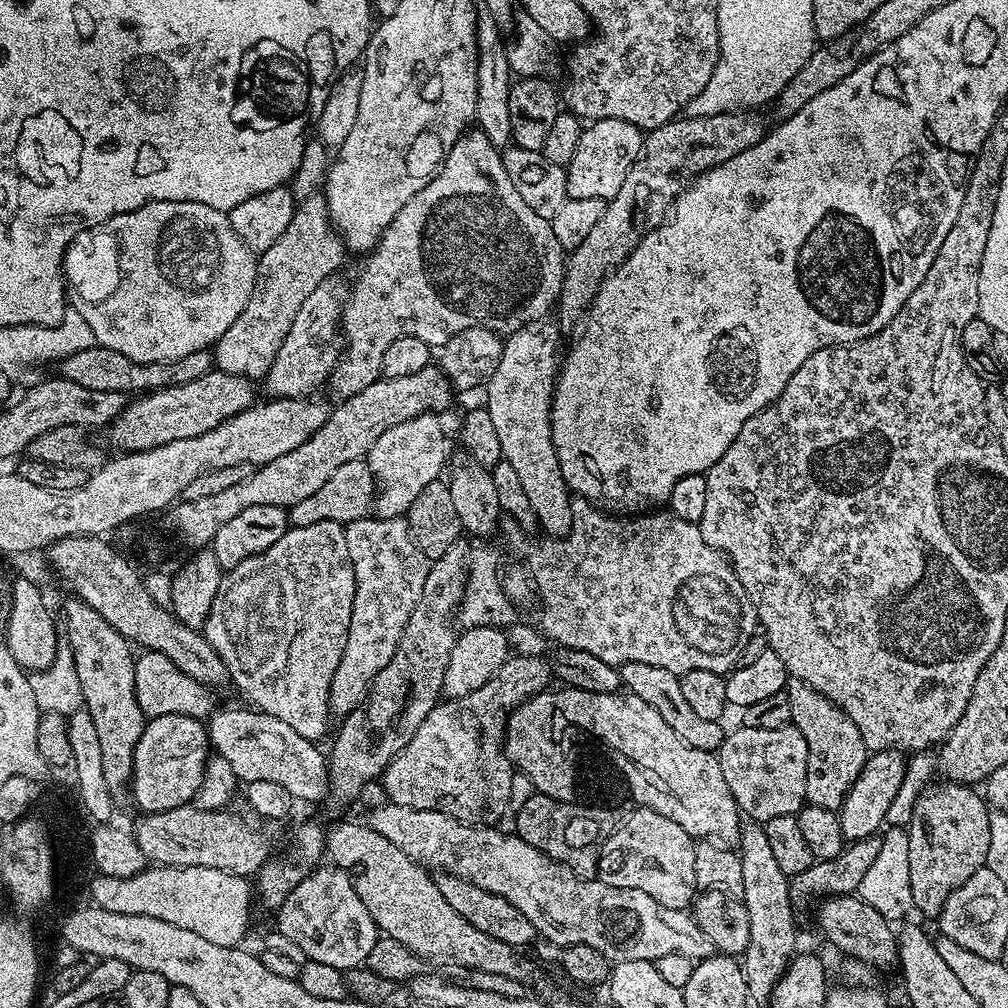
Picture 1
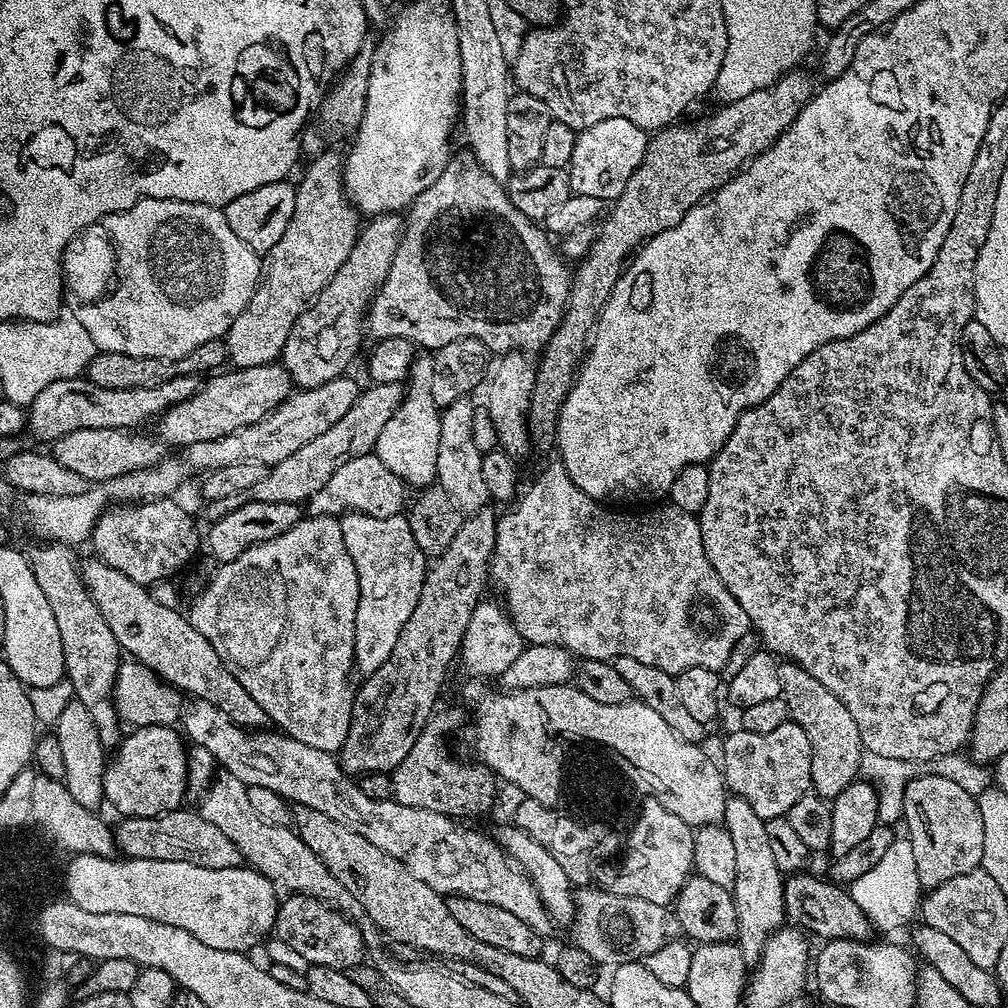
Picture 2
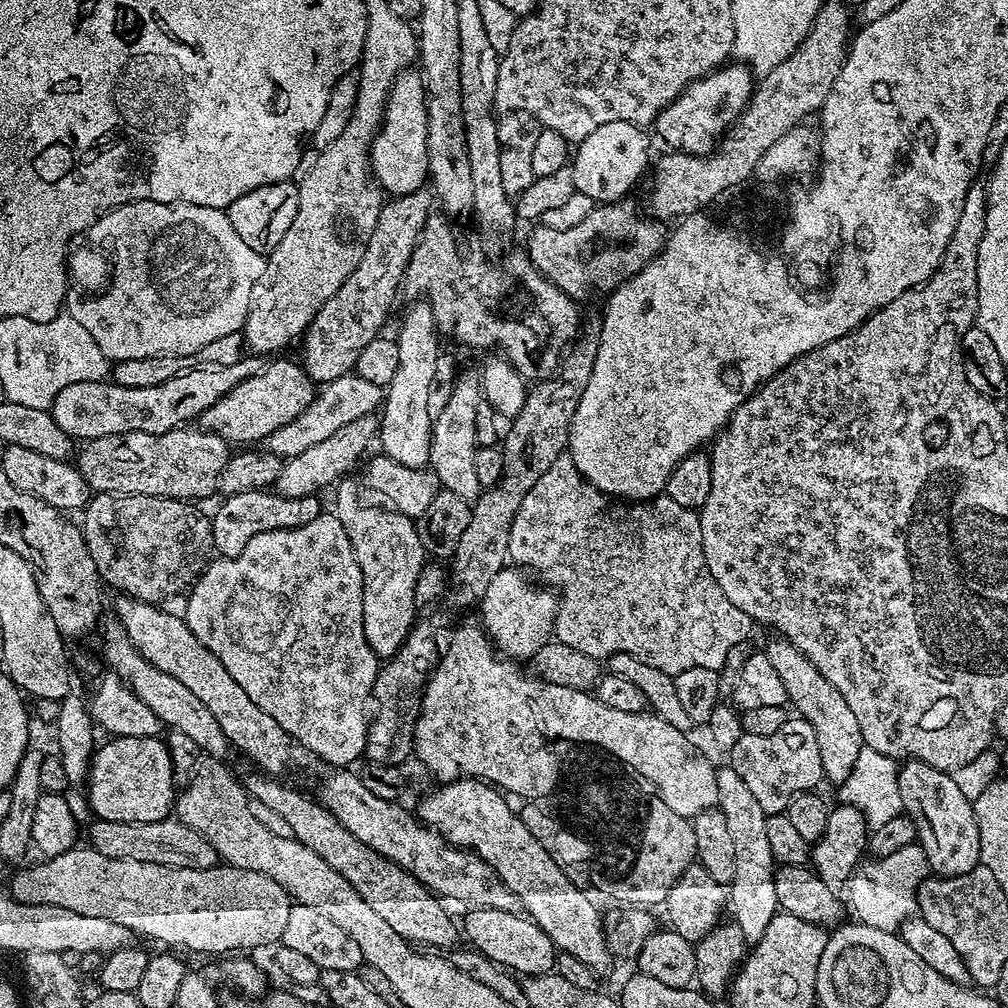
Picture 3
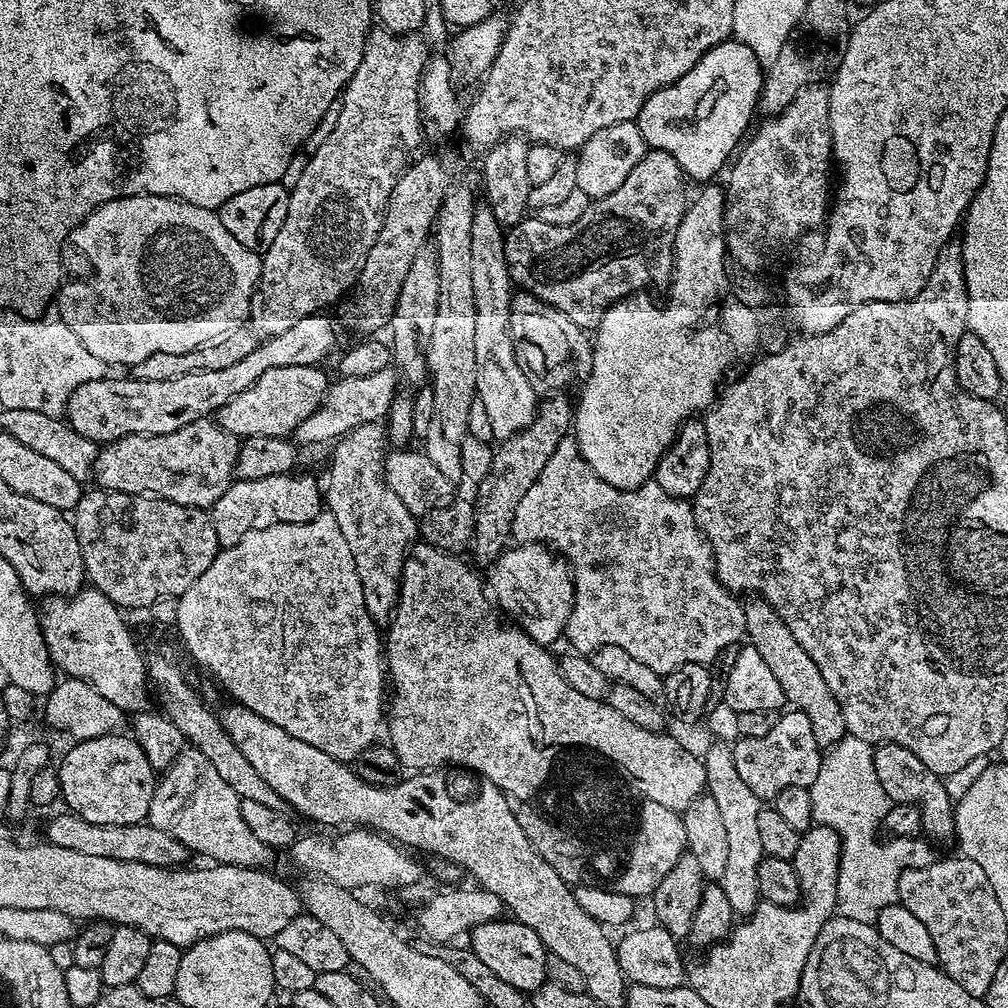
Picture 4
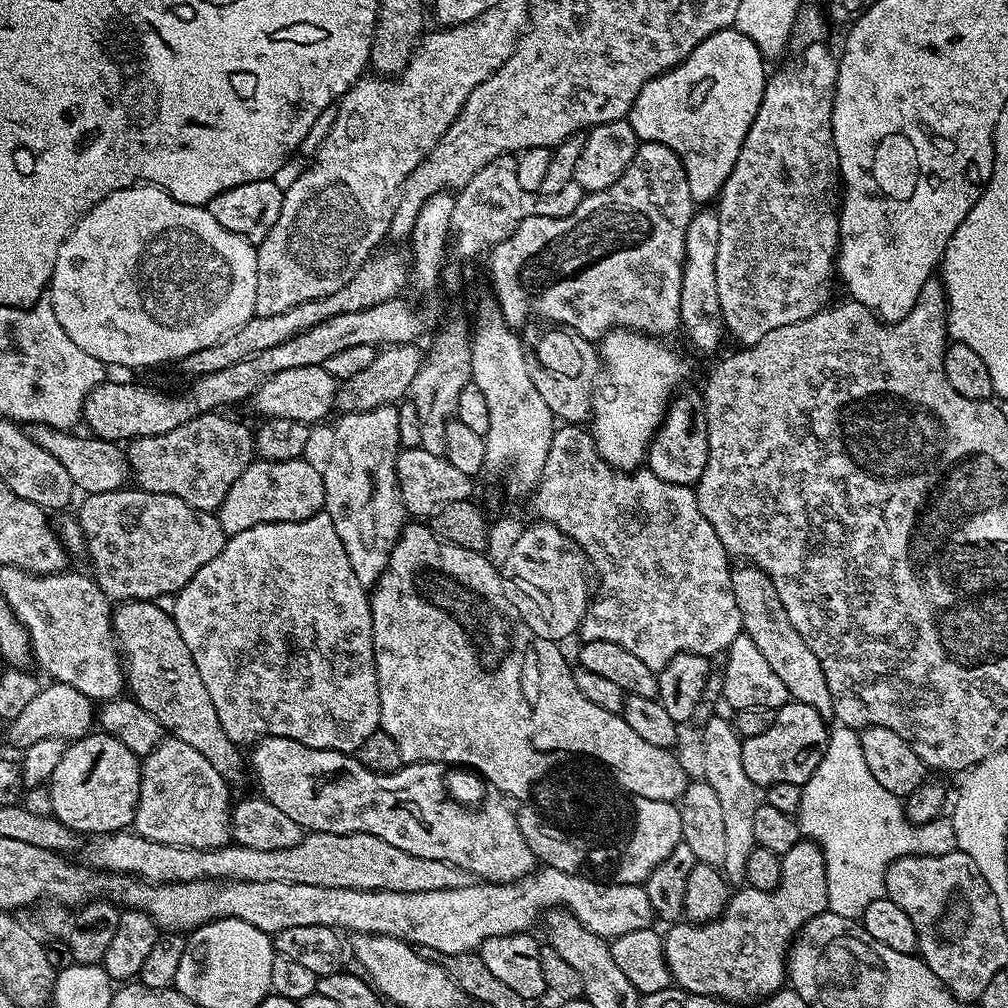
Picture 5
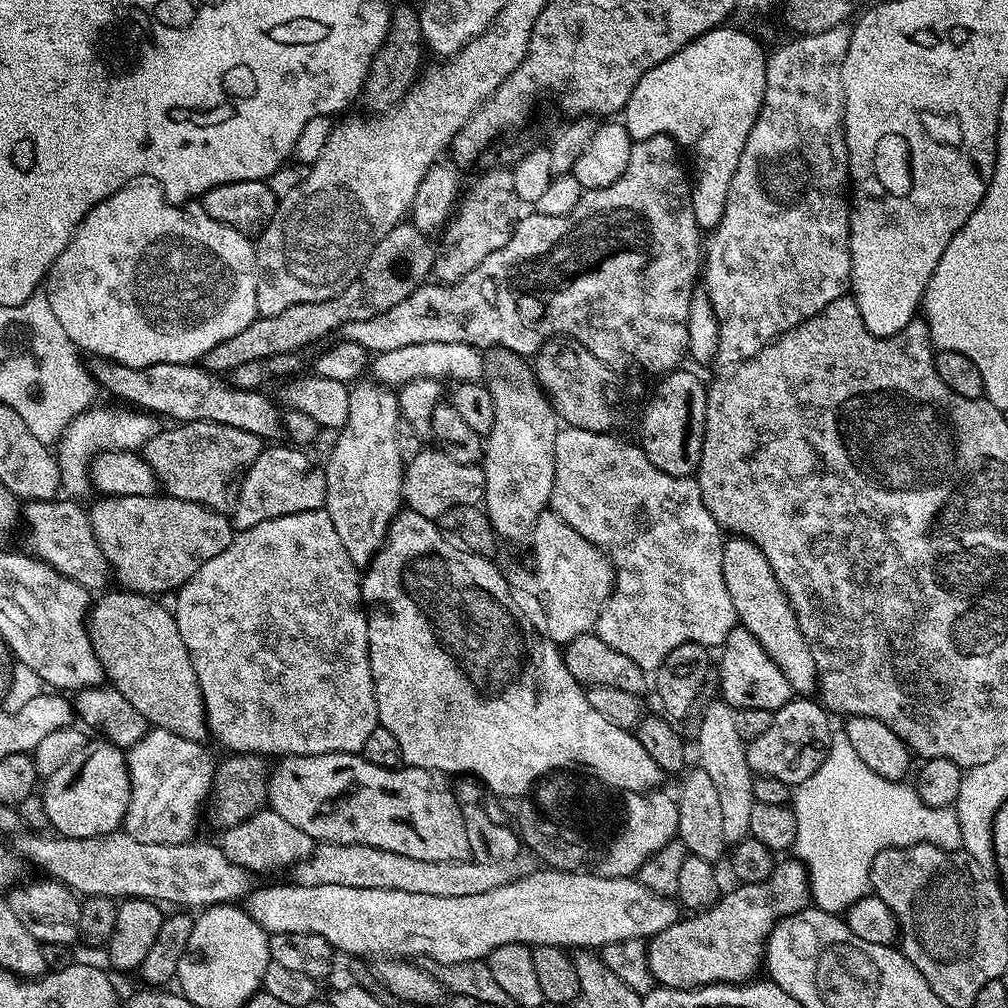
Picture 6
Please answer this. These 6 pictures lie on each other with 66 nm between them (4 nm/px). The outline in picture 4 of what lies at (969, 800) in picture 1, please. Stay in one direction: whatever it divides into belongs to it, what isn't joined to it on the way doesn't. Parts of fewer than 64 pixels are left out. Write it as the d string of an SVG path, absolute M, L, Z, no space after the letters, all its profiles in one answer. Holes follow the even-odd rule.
M885 742L875 749L873 758L878 780L886 794L901 804L917 804L922 814L923 831L929 832L927 835L933 841L944 840L948 835L951 837L955 833L954 799L947 793L947 786L942 777L934 774L934 770L930 770L930 766L926 766L926 762L918 758L918 754L897 744Z

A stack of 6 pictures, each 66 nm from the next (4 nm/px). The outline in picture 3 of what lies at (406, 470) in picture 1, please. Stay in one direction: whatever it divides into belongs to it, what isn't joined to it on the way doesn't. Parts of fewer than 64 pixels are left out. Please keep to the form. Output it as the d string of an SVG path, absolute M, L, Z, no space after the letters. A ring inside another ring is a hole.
M420 298L417 304L412 304L404 312L400 320L400 333L395 333L394 339L398 346L398 371L386 386L386 395L382 400L382 413L378 420L378 444L381 444L383 455L394 458L394 462L402 462L404 466L422 468L428 464L430 458L430 444L432 442L432 417L430 410L426 410L427 390L434 379L436 359L442 354L442 348L436 345L438 329L432 308L427 299Z

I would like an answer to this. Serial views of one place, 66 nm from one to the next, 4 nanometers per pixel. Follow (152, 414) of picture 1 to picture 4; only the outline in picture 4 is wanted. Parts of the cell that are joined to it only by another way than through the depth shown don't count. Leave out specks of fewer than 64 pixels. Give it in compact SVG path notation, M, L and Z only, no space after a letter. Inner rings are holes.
M315 364L306 366L278 366L278 370L266 370L254 386L242 390L242 394L234 394L226 406L218 409L214 416L222 426L222 430L230 430L230 434L241 438L246 436L287 436L291 437L296 428L322 402L328 393L330 377L323 372L323 367Z

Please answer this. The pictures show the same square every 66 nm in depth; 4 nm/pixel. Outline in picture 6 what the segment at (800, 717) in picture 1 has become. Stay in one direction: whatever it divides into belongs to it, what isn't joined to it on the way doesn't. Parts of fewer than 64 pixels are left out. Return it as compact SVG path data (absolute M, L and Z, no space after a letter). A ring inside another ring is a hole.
M741 536L725 539L722 578L726 578L726 590L730 593L730 602L734 602L739 627L750 630L750 634L758 638L762 650L770 654L774 666L786 674L786 682L790 682L797 697L811 697L818 688L814 654L810 654L810 646L798 626L798 618L770 562L766 562L766 554L762 554L754 542L744 540Z

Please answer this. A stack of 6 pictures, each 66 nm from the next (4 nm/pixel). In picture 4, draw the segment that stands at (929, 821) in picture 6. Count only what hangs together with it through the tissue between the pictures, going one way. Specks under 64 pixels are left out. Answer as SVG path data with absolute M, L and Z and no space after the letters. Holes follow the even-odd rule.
M846 734L827 749L818 778L814 778L810 791L813 821L817 825L836 829L842 841L836 887L839 915L854 922L872 924L883 908L897 903L898 878L905 868L932 863L934 853L933 845L924 838L907 840L898 836L876 840L876 812L872 812L872 808L880 804L880 792L872 792L872 776L868 776L868 772L872 772L873 768L868 768L868 752L873 745L864 748L866 743L862 738Z

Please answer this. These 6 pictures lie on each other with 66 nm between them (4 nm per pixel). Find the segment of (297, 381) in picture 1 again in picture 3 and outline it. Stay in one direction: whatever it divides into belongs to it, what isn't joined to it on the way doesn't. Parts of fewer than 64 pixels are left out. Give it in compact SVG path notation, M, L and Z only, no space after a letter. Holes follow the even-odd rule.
M419 190L410 192L405 196L392 196L388 201L381 203L378 222L374 222L374 228L370 234L364 253L358 262L355 270L338 286L338 290L318 310L315 318L308 323L308 327L302 333L304 345L300 348L299 363L304 365L306 374L317 385L323 386L334 378L342 378L349 375L355 369L358 362L358 354L370 346L370 342L385 331L384 323L388 320L388 311L396 300L396 291L405 279L408 263L412 257L412 251L420 241L420 231L424 229L424 223L428 220L433 211L434 196L431 191Z

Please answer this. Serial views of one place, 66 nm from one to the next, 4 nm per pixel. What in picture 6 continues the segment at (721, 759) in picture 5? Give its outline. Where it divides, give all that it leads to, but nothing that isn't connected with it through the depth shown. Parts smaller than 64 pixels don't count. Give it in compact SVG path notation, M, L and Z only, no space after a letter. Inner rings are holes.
M723 700L712 701L702 716L700 732L694 740L695 745L698 745L698 766L713 779L713 785L721 800L722 834L725 843L730 846L749 837L751 811L755 804L754 774L745 756L747 745L740 739L734 723L734 712L735 709Z

